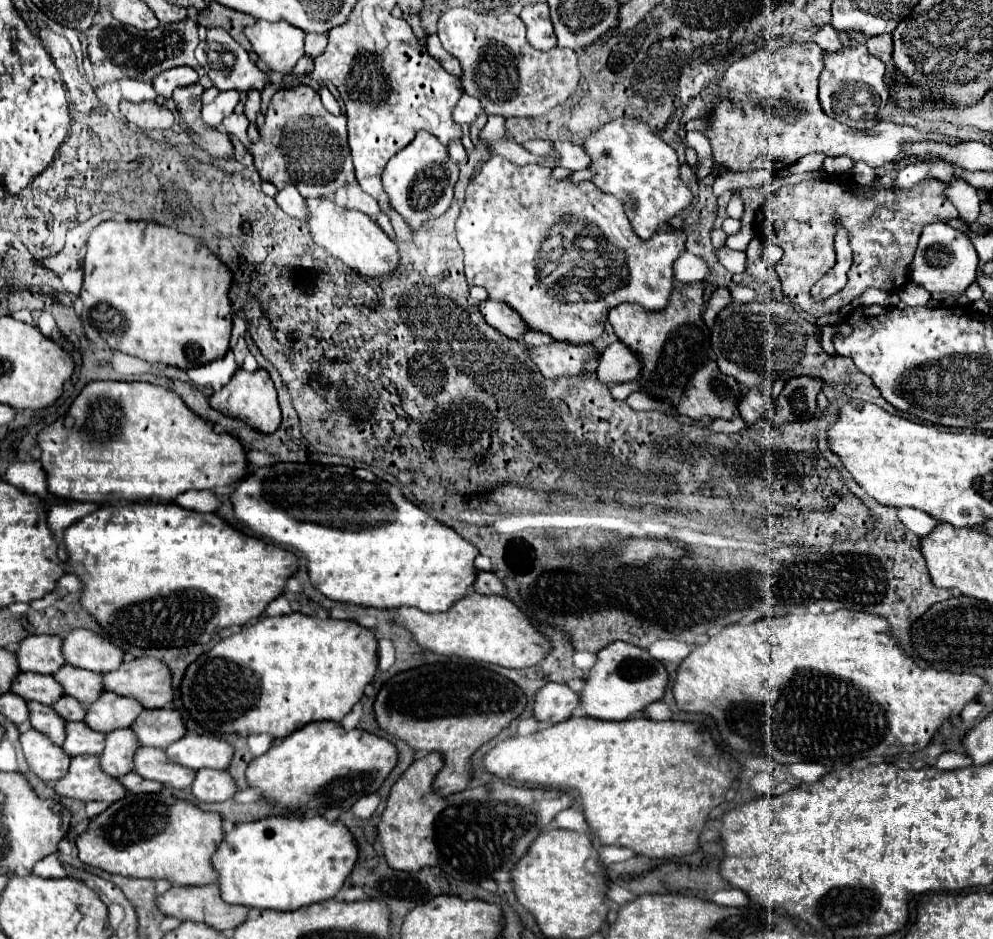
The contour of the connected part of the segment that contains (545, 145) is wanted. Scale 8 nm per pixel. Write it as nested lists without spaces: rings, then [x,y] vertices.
[[[532,140],[530,143],[524,143],[524,147],[536,156],[544,157],[554,153],[552,149],[552,142],[548,140]]]

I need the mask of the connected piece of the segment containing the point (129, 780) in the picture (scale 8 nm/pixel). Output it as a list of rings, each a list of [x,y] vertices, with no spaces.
[[[128,773],[124,777],[120,777],[120,783],[130,791],[130,793],[154,793],[154,791],[162,791],[164,787],[156,781],[146,781],[144,777],[138,777],[136,773]]]

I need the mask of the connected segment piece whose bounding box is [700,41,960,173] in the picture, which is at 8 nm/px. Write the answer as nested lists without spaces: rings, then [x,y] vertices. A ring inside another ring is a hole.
[[[816,43],[804,45],[786,45],[776,49],[774,53],[766,49],[758,49],[756,53],[744,55],[736,63],[732,63],[714,83],[702,89],[702,97],[708,103],[708,129],[702,131],[712,145],[712,159],[714,159],[714,173],[726,171],[750,171],[750,169],[770,169],[770,173],[782,171],[780,167],[790,167],[798,159],[808,153],[824,153],[830,157],[848,155],[854,161],[864,161],[870,167],[882,167],[884,163],[894,161],[902,153],[904,141],[946,141],[946,143],[960,143],[960,139],[952,139],[946,135],[922,133],[914,127],[896,125],[890,121],[880,121],[872,129],[854,131],[848,125],[830,119],[820,103],[818,103],[818,73],[822,71],[822,49]]]

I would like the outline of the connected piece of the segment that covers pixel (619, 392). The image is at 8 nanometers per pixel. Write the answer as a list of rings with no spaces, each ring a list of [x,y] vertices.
[[[628,382],[613,386],[610,389],[612,397],[618,400],[625,400],[631,393],[641,390],[638,382]]]

